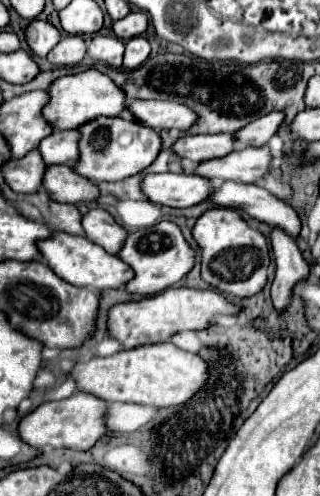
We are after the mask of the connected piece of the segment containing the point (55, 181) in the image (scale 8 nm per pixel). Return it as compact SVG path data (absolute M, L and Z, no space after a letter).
M51 165L45 171L45 181L43 181L43 189L49 193L51 199L55 199L57 203L79 203L79 201L97 201L101 197L101 191L97 191L97 183L85 179L83 175L75 173L73 167L69 165Z

